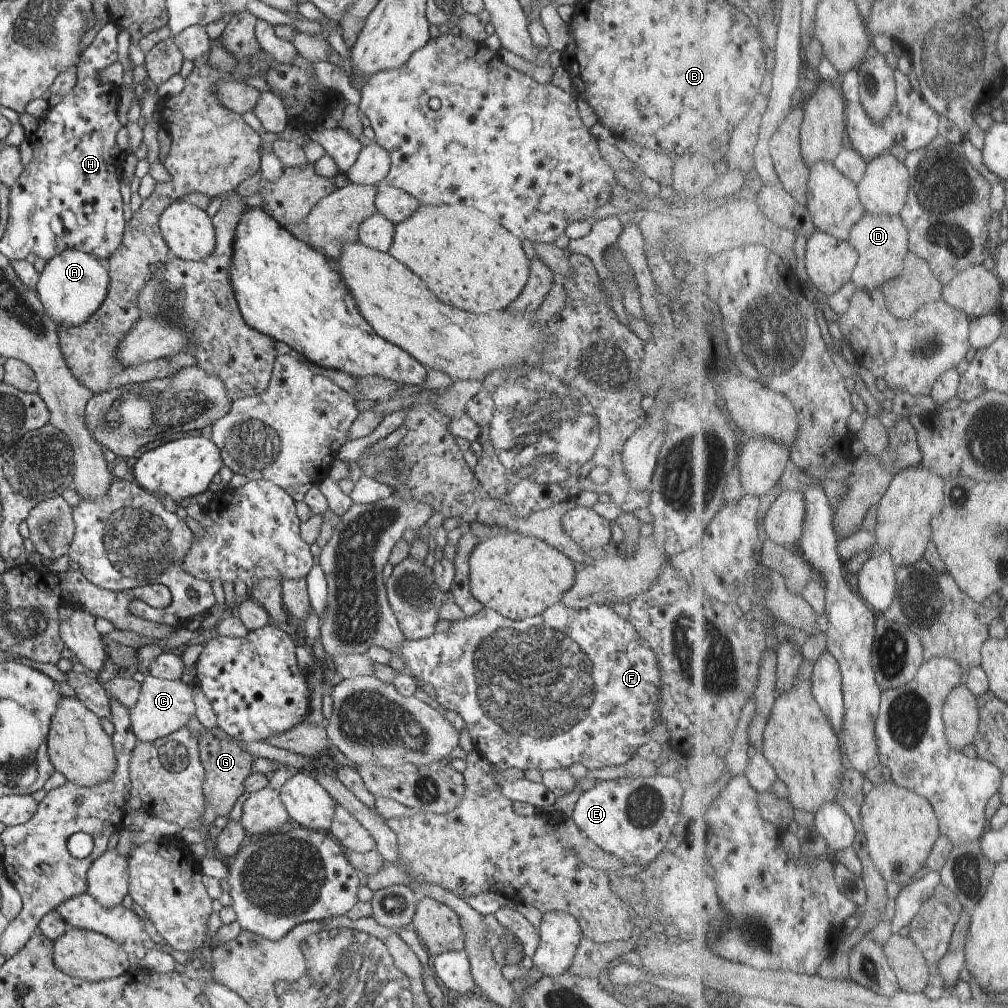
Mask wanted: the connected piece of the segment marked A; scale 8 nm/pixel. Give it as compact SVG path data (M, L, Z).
M67 248L47 261L39 273L36 294L60 332L65 326L86 322L102 306L110 281L106 262L100 262L92 253Z

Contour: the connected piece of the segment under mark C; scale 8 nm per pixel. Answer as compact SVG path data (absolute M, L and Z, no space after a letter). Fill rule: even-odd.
M147 675L141 682L136 704L129 709L132 730L138 742L152 742L186 727L195 714L195 694L189 686L188 677L180 679L161 679Z

